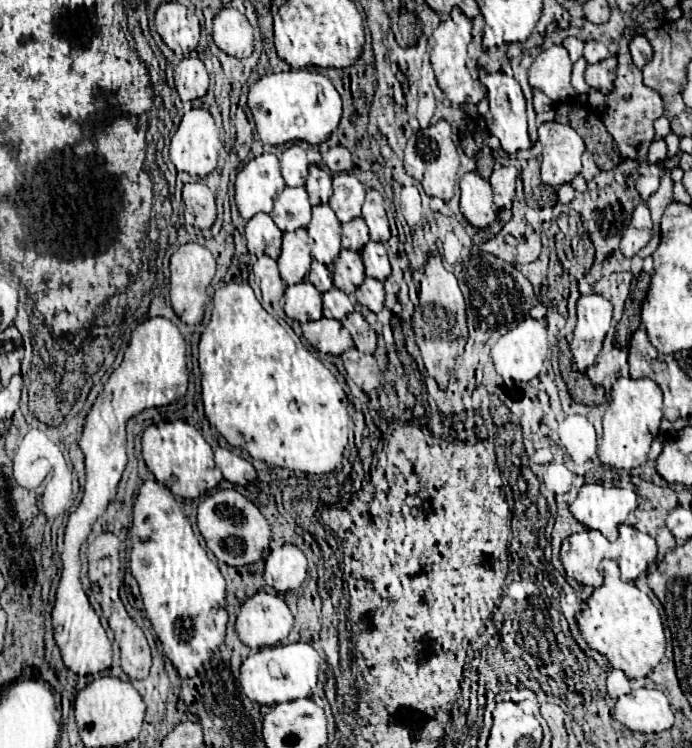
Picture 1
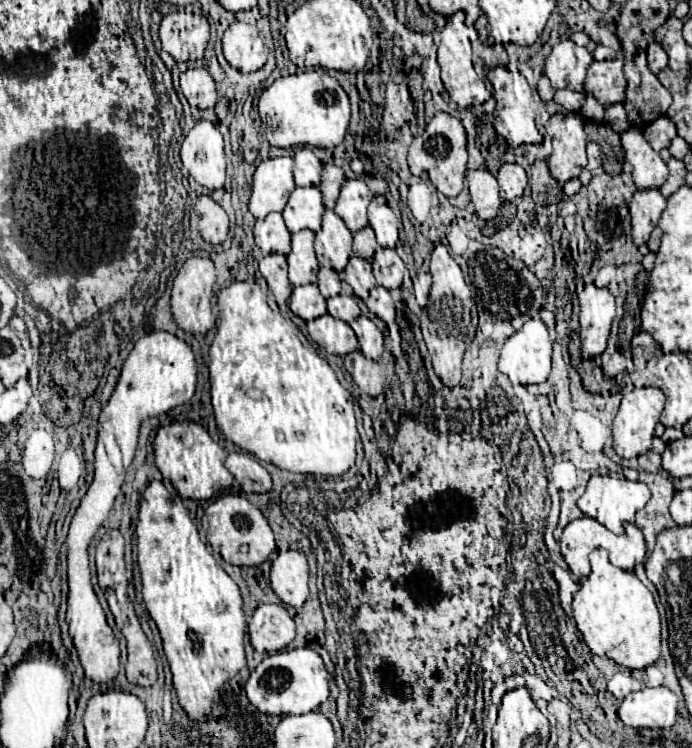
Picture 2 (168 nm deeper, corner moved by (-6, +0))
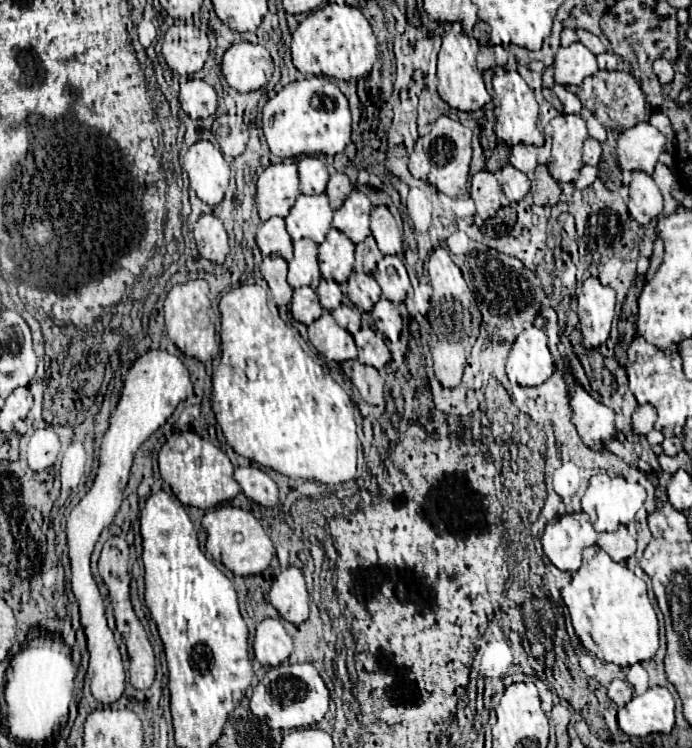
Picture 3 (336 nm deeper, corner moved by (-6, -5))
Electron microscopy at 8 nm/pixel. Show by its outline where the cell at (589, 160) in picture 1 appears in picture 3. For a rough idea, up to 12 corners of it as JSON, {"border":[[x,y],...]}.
{"border":[[588,137],[584,141],[584,163],[598,165],[600,143]]}

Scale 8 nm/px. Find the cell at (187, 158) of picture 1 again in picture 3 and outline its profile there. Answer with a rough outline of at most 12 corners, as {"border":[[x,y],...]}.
{"border":[[210,141],[194,143],[182,163],[206,205],[224,199],[230,167]]}

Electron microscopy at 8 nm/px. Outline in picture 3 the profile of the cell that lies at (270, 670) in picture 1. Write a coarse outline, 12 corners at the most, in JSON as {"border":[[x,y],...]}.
{"border":[[312,663],[272,667],[250,709],[272,729],[320,723],[330,693]]}

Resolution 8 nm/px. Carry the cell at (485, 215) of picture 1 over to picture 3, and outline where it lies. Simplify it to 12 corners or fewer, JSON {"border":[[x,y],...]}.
{"border":[[478,171],[470,195],[482,219],[502,207],[502,187],[494,173]]}

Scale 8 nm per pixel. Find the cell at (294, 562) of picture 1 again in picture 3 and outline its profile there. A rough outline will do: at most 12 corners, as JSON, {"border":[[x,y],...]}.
{"border":[[298,567],[270,589],[270,603],[288,623],[308,619],[308,591]]}

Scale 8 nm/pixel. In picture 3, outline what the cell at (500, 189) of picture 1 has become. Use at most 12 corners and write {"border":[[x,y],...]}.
{"border":[[510,163],[496,173],[510,201],[524,199],[530,179]]}

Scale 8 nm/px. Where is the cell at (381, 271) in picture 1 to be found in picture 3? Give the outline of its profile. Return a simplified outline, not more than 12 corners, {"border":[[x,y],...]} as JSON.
{"border":[[384,257],[372,275],[388,301],[402,303],[410,289],[404,263]]}

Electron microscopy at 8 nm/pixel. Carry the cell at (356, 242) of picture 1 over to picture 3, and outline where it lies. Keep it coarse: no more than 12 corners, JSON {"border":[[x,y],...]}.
{"border":[[372,235],[355,247],[354,271],[373,273],[384,255]]}

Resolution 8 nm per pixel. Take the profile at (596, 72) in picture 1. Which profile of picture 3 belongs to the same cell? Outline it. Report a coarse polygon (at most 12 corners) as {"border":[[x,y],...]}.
{"border":[[598,71],[568,88],[606,131],[648,121],[630,73]]}

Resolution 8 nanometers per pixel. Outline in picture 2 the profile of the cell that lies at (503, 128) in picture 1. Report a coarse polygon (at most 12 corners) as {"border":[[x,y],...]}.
{"border":[[506,66],[492,68],[497,134],[514,148],[540,144],[532,88]]}

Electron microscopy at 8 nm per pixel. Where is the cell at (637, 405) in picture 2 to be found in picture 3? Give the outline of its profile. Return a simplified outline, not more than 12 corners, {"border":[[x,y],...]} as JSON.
{"border":[[640,405],[632,427],[640,435],[652,431],[656,413],[652,405]]}

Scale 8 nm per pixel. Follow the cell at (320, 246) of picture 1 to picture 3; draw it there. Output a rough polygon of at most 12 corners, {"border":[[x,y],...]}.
{"border":[[330,229],[318,253],[326,281],[348,281],[354,243]]}

